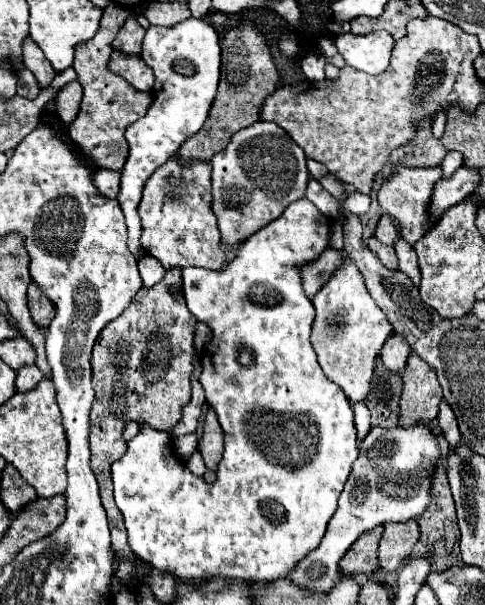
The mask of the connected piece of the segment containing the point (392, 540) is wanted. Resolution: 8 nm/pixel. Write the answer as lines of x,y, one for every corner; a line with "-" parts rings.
416,521
406,523
386,523
384,535
378,545
378,565
382,571
396,571
408,561
412,547
420,537
420,527

